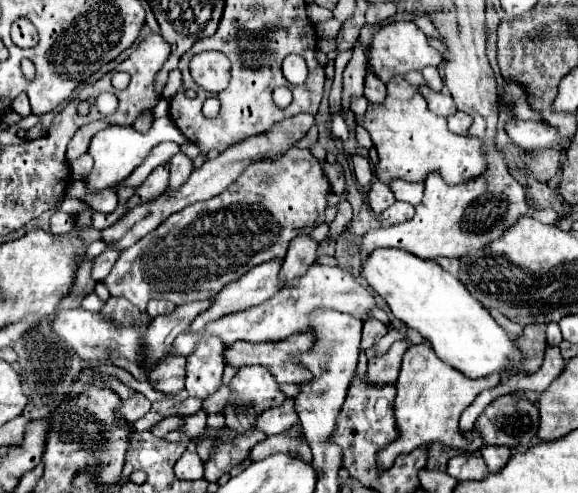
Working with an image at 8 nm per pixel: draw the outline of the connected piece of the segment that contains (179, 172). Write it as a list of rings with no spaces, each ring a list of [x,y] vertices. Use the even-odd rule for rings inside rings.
[[[184,153],[174,155],[170,165],[172,167],[170,167],[170,185],[168,187],[176,189],[176,187],[180,187],[190,177],[190,173],[194,171],[194,165],[192,165],[192,159],[186,157]]]

